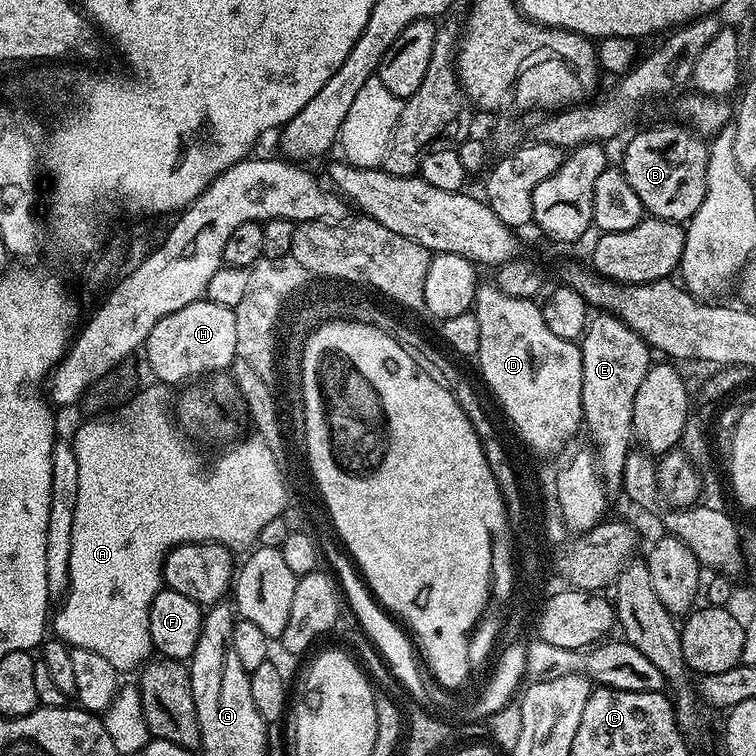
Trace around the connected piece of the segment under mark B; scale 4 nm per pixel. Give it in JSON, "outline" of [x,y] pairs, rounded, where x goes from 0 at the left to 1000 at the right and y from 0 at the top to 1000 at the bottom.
{"outline":[[[896,164],[849,171],[825,196],[823,226],[858,287],[909,294],[934,262],[937,190],[919,173]]]}

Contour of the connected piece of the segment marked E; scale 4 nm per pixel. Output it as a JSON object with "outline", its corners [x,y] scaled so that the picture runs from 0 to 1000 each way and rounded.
{"outline":[[[808,415],[784,417],[766,458],[770,468],[771,565],[775,571],[778,566],[778,577],[783,581],[788,622],[800,647],[810,653],[819,652],[824,647],[824,618],[833,597],[831,582],[833,587],[837,581],[839,525],[844,521],[844,511],[849,511],[849,500],[854,500],[865,480],[865,471],[849,446]]]}

